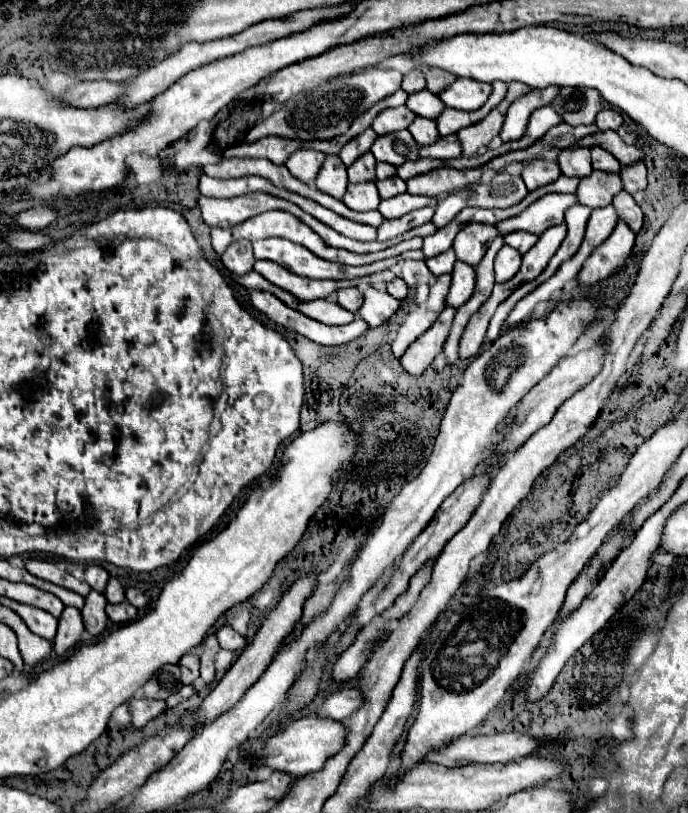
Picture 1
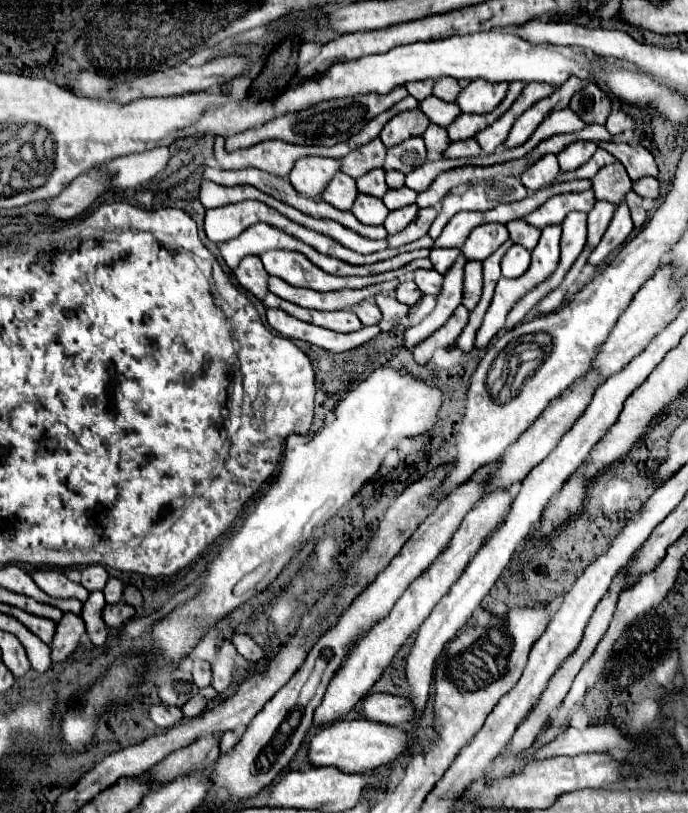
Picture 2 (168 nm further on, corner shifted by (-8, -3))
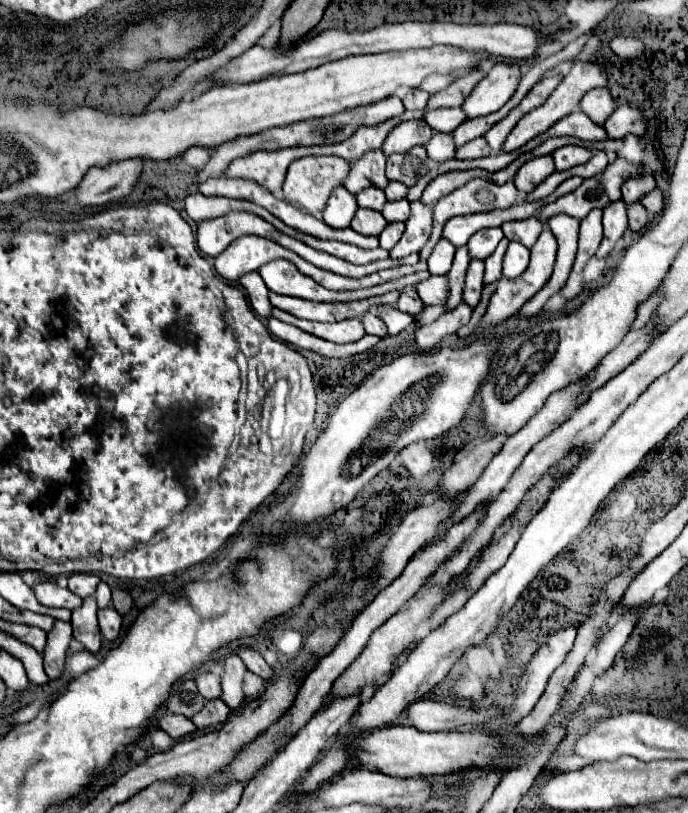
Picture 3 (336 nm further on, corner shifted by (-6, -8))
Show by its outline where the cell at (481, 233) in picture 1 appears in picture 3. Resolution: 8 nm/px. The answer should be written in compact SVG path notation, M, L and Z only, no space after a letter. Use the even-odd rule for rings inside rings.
M486 228L476 232L470 240L468 240L468 250L470 250L470 258L472 260L486 260L498 246L498 242L504 238L502 228Z

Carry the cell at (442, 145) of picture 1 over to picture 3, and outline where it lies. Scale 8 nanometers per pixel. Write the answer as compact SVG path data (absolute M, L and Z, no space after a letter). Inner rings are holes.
M476 138L476 140L470 140L468 144L460 146L456 150L456 158L458 160L472 160L472 158L482 158L482 156L488 156L492 154L492 150L488 148L486 140L484 138Z

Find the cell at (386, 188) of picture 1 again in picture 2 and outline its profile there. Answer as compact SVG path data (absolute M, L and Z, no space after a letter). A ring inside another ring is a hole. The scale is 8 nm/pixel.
M402 187L402 189L390 189L386 195L384 195L384 205L394 211L394 209L402 209L402 207L408 207L408 205L414 205L416 203L416 195L414 191L410 191L408 187Z

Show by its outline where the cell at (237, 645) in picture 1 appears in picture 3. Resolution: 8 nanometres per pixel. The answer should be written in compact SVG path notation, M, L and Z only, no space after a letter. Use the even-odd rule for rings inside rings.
M238 648L238 656L242 658L242 662L246 664L246 668L248 668L250 672L254 672L254 674L266 678L266 680L272 678L274 670L266 664L266 660L264 660L256 650L252 650L252 648Z

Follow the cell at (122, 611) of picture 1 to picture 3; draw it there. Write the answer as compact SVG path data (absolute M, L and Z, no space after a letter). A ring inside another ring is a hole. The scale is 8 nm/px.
M114 608L98 610L98 622L100 622L100 632L106 640L116 640L120 636L122 616Z

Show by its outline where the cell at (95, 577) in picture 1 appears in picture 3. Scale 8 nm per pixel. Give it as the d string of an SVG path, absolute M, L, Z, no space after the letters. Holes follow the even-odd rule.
M72 574L68 578L68 590L78 594L80 598L92 596L100 584L100 578L96 574Z

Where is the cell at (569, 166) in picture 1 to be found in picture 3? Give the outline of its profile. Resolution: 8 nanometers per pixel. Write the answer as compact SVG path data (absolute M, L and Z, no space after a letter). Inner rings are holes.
M562 146L562 148L554 150L552 156L554 156L556 170L568 170L568 168L588 162L592 158L592 152L582 146Z

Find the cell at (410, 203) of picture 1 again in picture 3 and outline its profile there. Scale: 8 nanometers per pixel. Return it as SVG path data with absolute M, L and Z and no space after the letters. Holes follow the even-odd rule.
M390 222L390 224L384 228L384 232L380 234L380 248L390 250L390 248L400 240L402 232L404 232L404 222Z

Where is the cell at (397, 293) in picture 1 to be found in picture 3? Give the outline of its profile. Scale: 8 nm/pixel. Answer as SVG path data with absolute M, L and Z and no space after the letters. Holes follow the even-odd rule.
M406 288L402 294L400 294L400 300L398 300L398 310L402 310L402 312L406 312L406 314L412 314L412 316L416 316L422 308L424 308L424 304L422 304L422 300L418 298L418 294L416 294L416 290L414 288Z

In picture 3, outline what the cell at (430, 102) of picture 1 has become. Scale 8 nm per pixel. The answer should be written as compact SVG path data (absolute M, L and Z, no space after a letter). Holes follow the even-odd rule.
M438 108L438 110L424 110L424 120L436 132L452 132L466 120L462 108Z

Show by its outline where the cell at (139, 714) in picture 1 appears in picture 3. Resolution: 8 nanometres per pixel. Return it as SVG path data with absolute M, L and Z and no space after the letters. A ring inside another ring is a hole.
M166 712L160 720L158 720L158 728L162 728L164 732L168 732L174 740L180 740L184 736L194 734L198 728L192 724L192 720L188 720L186 716L178 716L172 712Z

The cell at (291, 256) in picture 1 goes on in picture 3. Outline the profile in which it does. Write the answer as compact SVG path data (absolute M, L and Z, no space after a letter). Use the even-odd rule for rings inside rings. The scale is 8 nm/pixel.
M272 260L272 264L264 264L264 268L258 270L260 276L264 278L266 286L276 292L276 294L284 294L284 296L298 296L298 298L306 298L306 300L316 300L316 302L350 302L350 300L362 300L362 298L370 298L370 296L380 296L380 294L386 294L390 290L404 290L406 286L414 286L418 284L420 280L428 278L430 272L416 272L416 274L410 274L410 276L404 276L404 278L398 278L398 280L390 280L390 282L384 282L384 284L378 284L378 286L372 286L372 288L362 288L362 290L348 290L348 292L332 292L332 290L326 290L324 286L316 284L312 278L304 276L292 262L288 260Z

